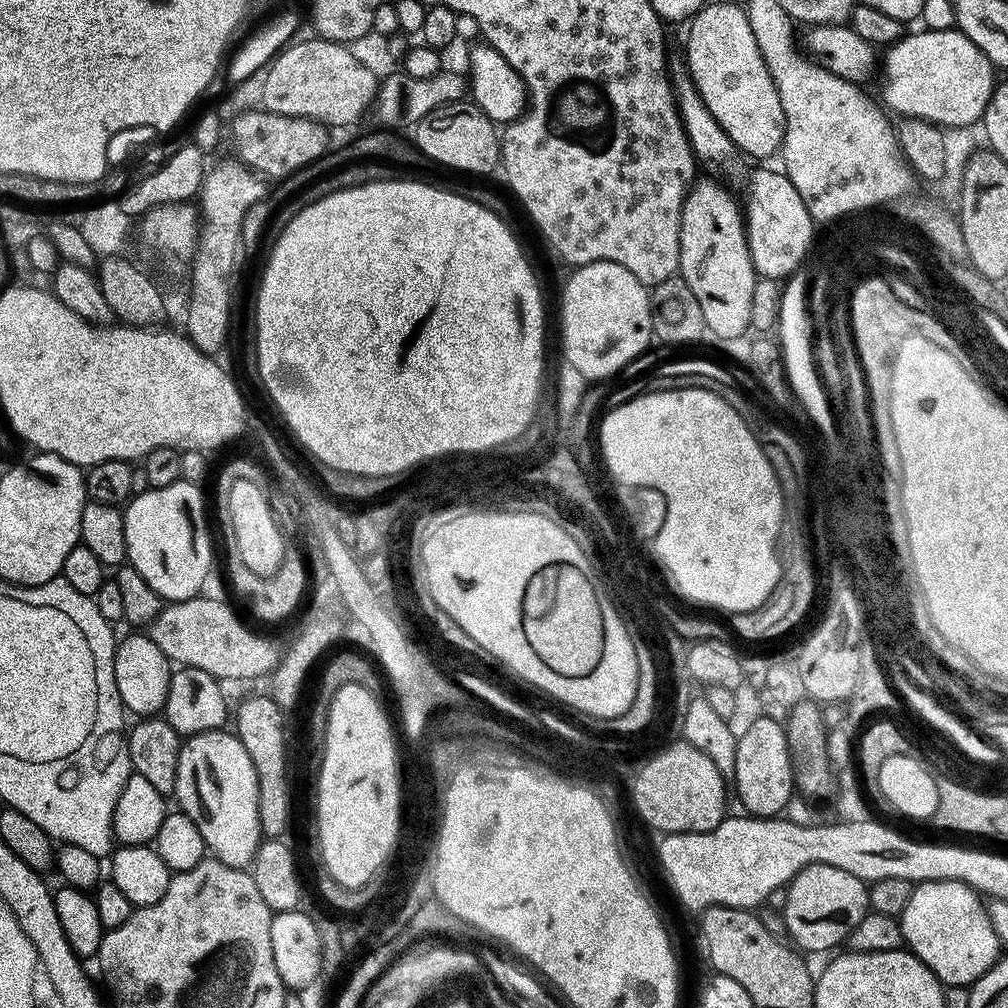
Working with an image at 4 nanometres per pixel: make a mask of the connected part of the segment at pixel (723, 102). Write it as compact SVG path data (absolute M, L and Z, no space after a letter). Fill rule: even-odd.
M708 2L695 16L691 17L688 26L688 65L686 65L686 71L692 77L692 81L696 83L702 102L710 110L710 114L714 114L714 118L720 123L724 133L735 142L737 149L741 153L749 152L752 156L772 156L776 152L777 155L784 143L784 111L782 110L782 102L780 101L776 84L772 81L770 70L766 66L766 62L760 53L758 42L754 38L754 30L750 30L750 18L747 11L741 5L739 8L736 4L712 4L712 2Z

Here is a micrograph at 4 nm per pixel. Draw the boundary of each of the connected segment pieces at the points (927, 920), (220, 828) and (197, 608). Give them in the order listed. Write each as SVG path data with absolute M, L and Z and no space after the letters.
M957 880L919 881L913 887L910 902L906 902L904 911L898 919L903 943L912 955L921 960L940 979L941 985L971 986L976 983L978 977L985 976L1001 959L1002 945L998 934L994 932L994 926L991 925L985 901L981 894L968 884Z
M217 730L187 737L181 743L178 754L178 778L174 799L180 803L177 804L179 811L185 812L194 822L194 826L198 826L204 839L205 849L215 859L221 860L226 866L243 869L247 869L253 863L262 843L258 818L258 774L239 736L228 730Z
M201 594L193 600L177 600L168 602L161 607L155 618L146 625L146 634L166 654L166 658L173 665L185 668L206 670L206 674L215 676L217 680L226 678L244 678L250 681L259 681L259 676L267 677L280 663L281 653L274 645L268 644L264 636L251 632L242 621L236 617L236 612L228 604L220 600L211 600L208 594Z

